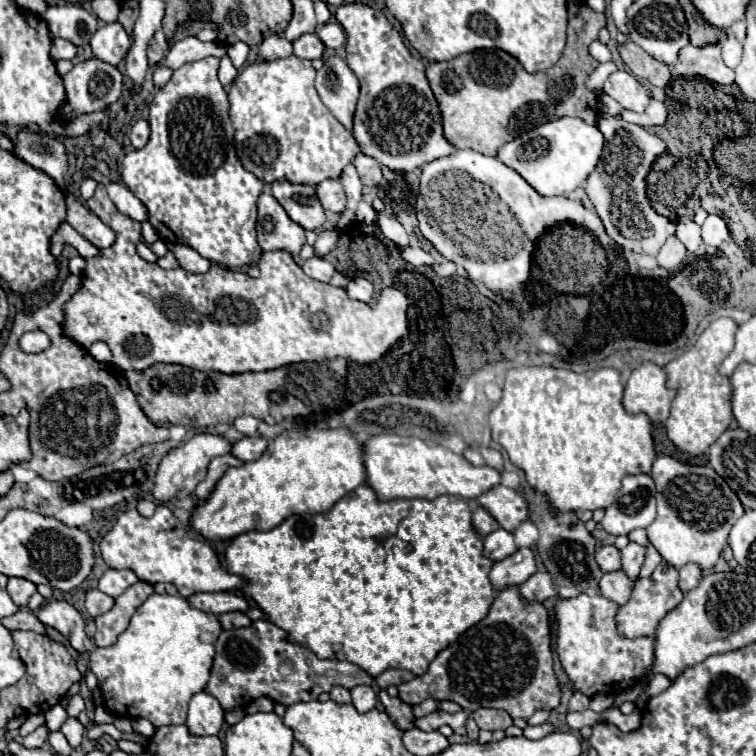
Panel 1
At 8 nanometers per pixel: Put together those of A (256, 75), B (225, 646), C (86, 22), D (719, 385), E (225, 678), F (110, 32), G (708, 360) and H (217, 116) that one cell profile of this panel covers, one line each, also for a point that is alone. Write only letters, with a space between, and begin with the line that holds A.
A
B E
C
D G
F
H

